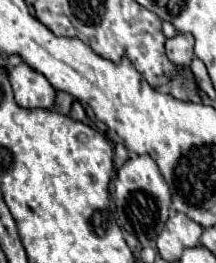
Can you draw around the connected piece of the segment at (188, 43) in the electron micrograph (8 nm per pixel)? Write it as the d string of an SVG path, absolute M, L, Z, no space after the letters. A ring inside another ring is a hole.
M175 35L165 43L167 57L177 67L189 67L193 59L193 37L191 35Z

